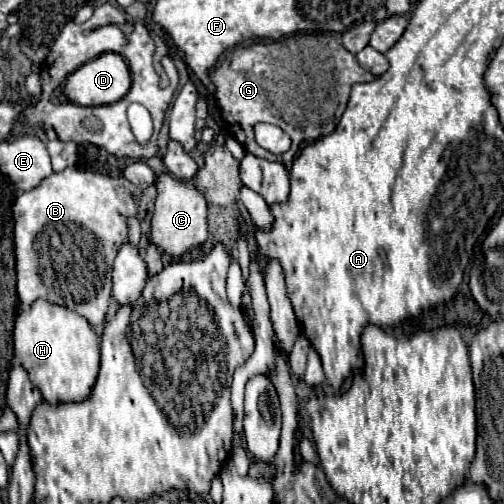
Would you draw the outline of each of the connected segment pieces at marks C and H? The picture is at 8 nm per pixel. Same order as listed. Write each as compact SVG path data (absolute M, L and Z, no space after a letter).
M168 173L156 175L156 207L150 221L150 239L162 253L170 253L172 257L182 257L184 253L198 249L208 239L208 223L206 223L206 199L192 185L170 177Z
M38 299L30 311L16 317L14 353L46 401L66 403L90 397L100 369L100 341L88 319L72 309Z

